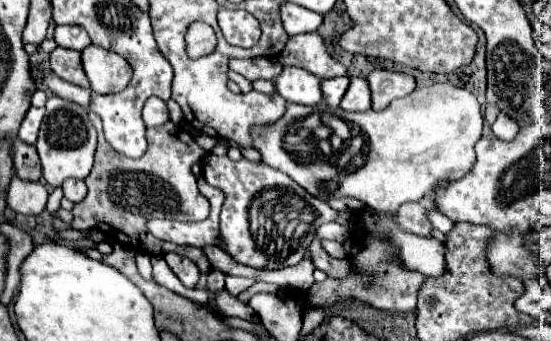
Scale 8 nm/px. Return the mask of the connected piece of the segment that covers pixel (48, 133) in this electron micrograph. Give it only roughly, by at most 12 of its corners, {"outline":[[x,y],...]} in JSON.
{"outline":[[50,96],[36,142],[44,178],[60,186],[92,170],[86,108]]}

